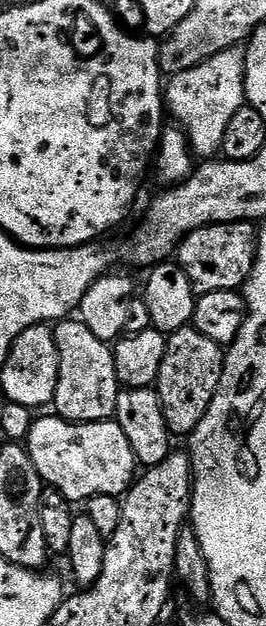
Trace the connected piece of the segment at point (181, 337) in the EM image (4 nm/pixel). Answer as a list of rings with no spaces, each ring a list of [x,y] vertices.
[[[190,325],[168,336],[155,390],[161,398],[165,420],[174,436],[192,436],[219,389],[224,368],[225,351],[222,344],[211,341],[211,337],[203,337],[196,327]]]

